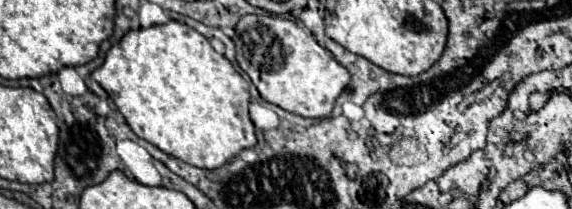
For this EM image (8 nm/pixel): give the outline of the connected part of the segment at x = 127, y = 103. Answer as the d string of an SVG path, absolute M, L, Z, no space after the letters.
M169 20L161 26L127 32L119 44L111 46L103 66L99 66L91 78L109 94L117 110L125 116L129 128L139 138L157 146L169 156L189 162L191 166L207 170L221 168L241 150L257 144L255 126L249 118L249 92L243 76L225 56L211 48L205 36L183 22Z

